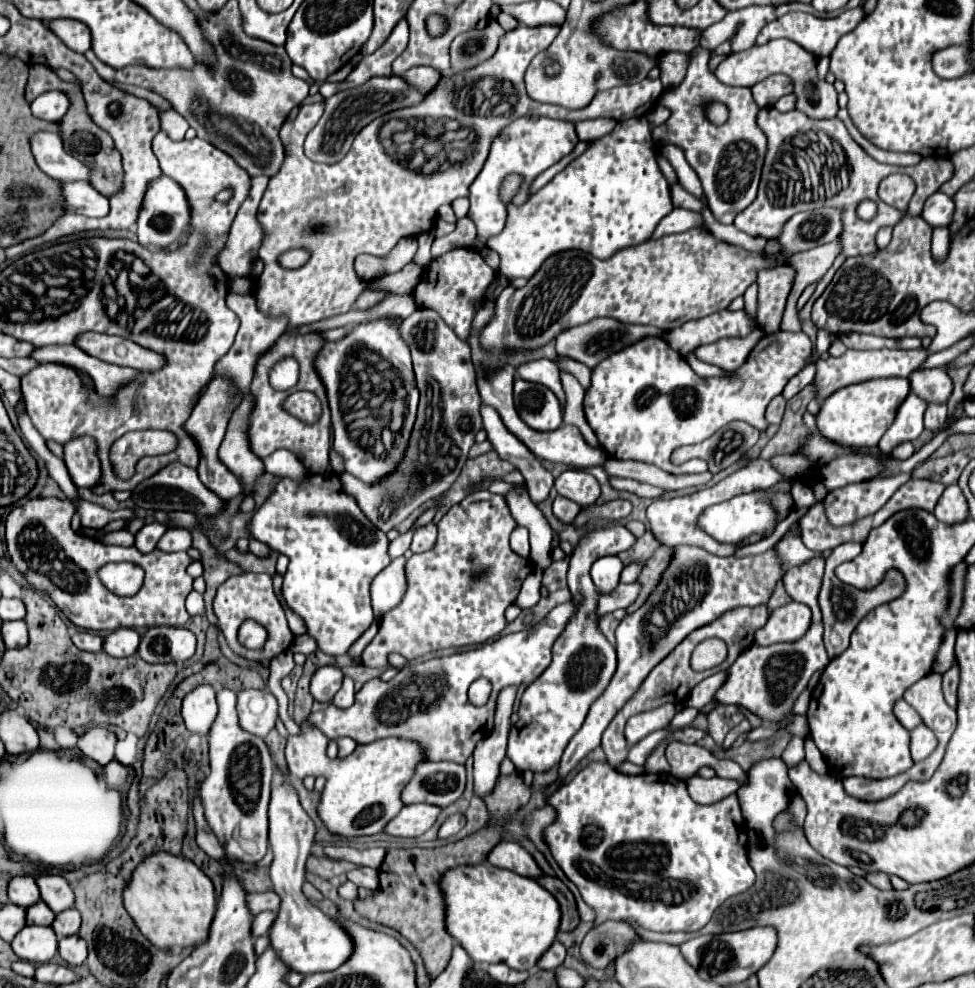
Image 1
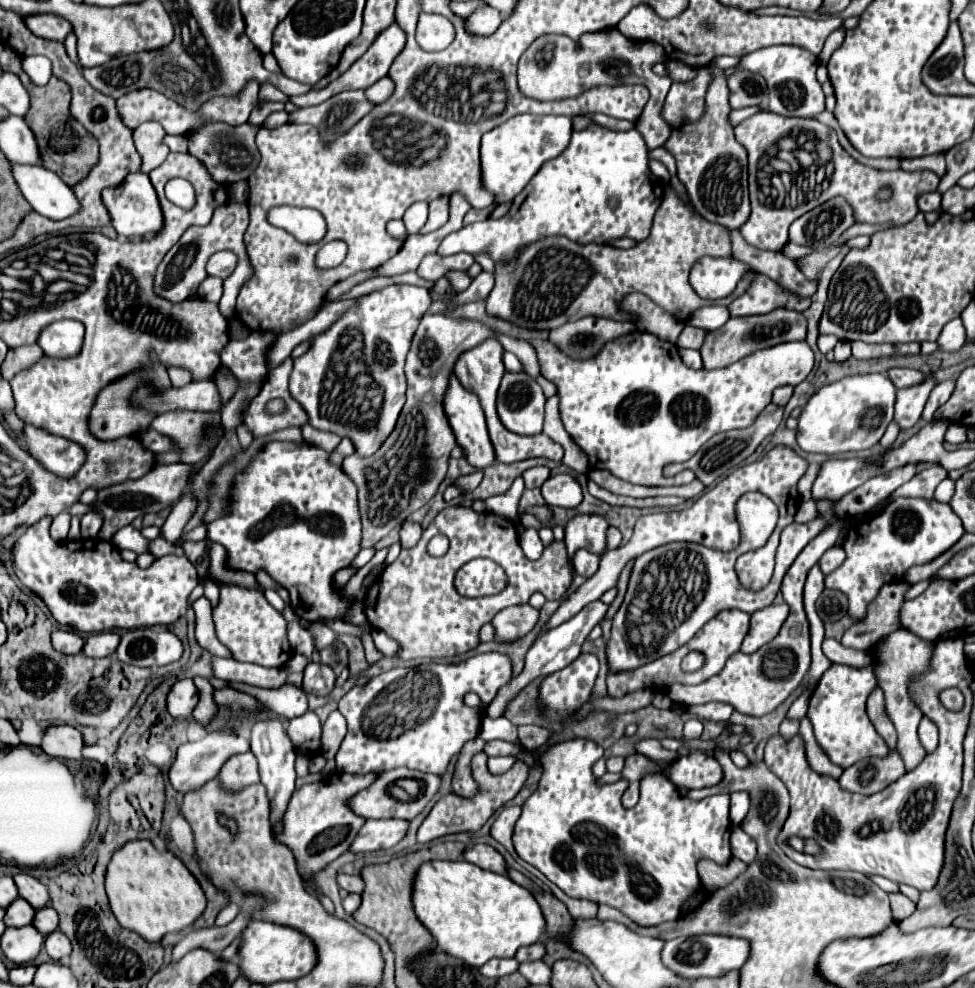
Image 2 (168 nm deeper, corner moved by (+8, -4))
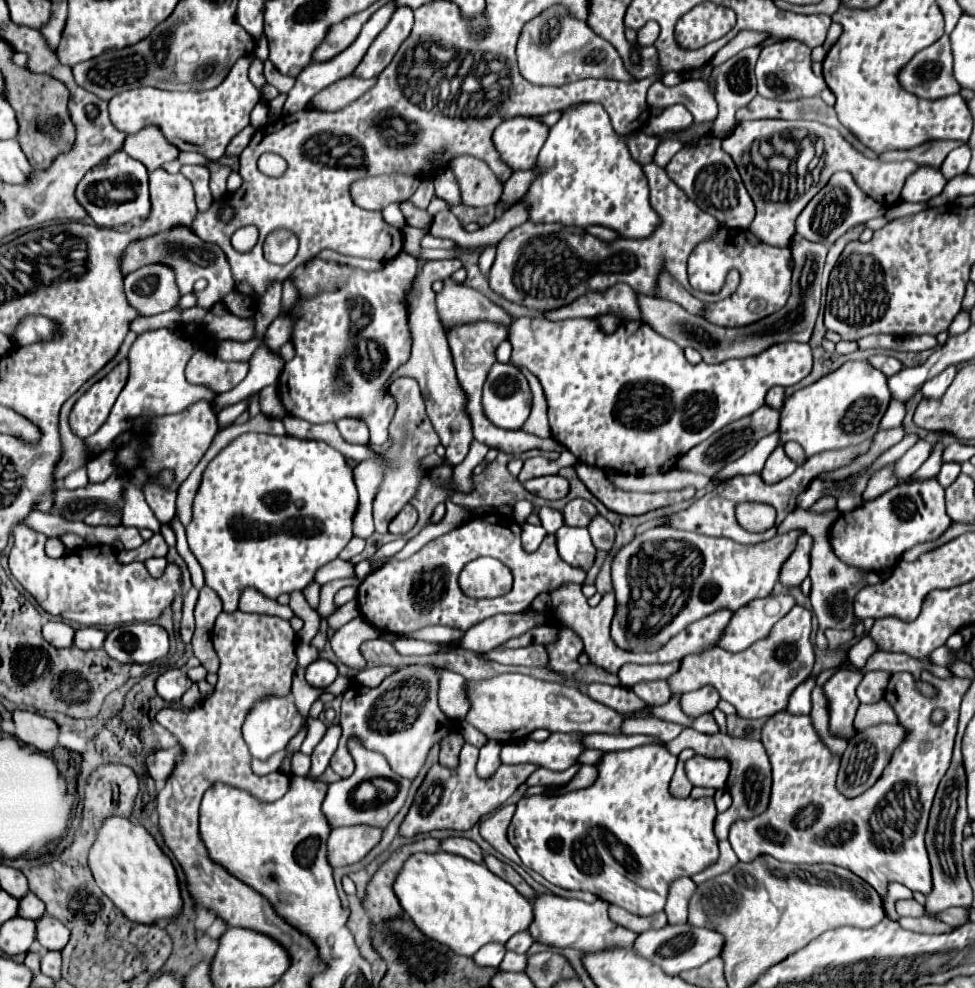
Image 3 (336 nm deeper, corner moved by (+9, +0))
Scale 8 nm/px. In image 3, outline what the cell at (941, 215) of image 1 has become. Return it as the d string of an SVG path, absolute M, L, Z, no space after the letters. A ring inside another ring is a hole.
M919 166L913 172L901 190L899 202L929 202L933 196L939 196L947 178L941 174L939 168L933 166Z

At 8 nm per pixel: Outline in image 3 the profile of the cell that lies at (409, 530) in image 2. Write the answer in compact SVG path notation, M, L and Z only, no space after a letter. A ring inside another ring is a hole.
M405 504L403 510L391 520L389 532L401 536L401 534L409 532L409 530L415 526L415 522L417 522L417 510L415 510L411 504Z

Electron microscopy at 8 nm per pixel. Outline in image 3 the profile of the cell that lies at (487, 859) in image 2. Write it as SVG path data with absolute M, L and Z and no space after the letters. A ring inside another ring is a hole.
M445 838L441 840L441 850L445 852L451 852L451 854L457 854L457 856L463 856L467 860L473 860L473 862L483 862L483 854L481 854L481 848L473 842L473 840L467 840L467 838Z

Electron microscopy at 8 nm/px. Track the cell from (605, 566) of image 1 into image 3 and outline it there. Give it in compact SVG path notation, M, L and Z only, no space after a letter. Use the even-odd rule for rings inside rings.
M561 526L555 532L555 540L557 540L557 550L559 556L571 564L571 566L579 566L583 570L589 570L593 566L595 560L595 546L591 542L591 536L587 532L587 528L569 528L569 526Z

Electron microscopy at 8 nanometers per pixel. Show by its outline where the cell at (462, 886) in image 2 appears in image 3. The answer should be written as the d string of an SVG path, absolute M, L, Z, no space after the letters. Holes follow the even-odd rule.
M447 852L413 854L397 874L393 882L393 892L399 898L403 912L415 922L415 926L425 936L437 940L439 944L449 946L453 952L461 956L473 956L481 946L489 942L505 944L515 932L527 930L533 916L533 908L529 900L517 894L511 884L507 884L505 880L489 872L483 864L475 864L471 860L465 860L463 856L455 856Z

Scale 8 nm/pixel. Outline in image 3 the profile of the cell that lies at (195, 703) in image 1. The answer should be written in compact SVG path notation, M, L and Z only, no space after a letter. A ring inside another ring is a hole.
M175 668L175 670L167 670L163 672L157 682L155 682L155 690L159 692L159 696L167 702L175 702L179 700L191 686L193 682L187 676L185 668Z

